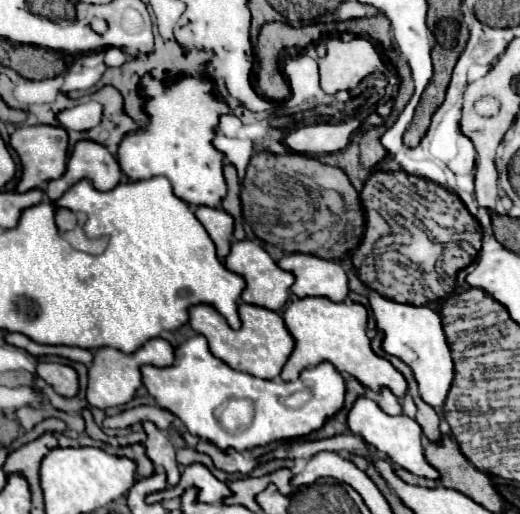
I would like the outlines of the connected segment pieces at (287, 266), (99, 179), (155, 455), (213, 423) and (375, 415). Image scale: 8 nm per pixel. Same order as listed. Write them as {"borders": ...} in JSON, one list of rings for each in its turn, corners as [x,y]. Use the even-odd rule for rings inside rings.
{"borders":[[[[286,254],[278,266],[294,274],[296,282],[292,284],[292,292],[298,298],[322,296],[332,302],[344,302],[348,296],[348,278],[338,262],[310,254]]],[[[82,140],[74,146],[66,172],[58,180],[48,182],[46,194],[50,202],[56,202],[72,184],[84,178],[94,182],[96,188],[112,188],[120,182],[122,170],[108,148],[92,140]]],[[[144,422],[144,432],[148,436],[146,442],[144,442],[146,456],[154,462],[154,466],[162,466],[166,470],[168,484],[176,486],[178,480],[180,480],[180,470],[178,470],[178,464],[176,464],[174,446],[170,444],[168,436],[162,430],[158,430],[152,422]]],[[[194,336],[176,350],[176,366],[142,366],[142,382],[162,408],[170,410],[184,422],[190,434],[216,442],[216,446],[224,446],[224,450],[236,448],[240,452],[246,448],[264,446],[274,440],[284,440],[286,432],[294,428],[296,436],[310,434],[318,430],[330,416],[334,416],[344,404],[344,378],[330,362],[320,362],[318,366],[304,370],[296,382],[262,380],[246,372],[232,370],[228,364],[212,356],[204,336]],[[236,398],[250,398],[254,408],[252,402]],[[218,408],[220,412],[216,418]],[[240,426],[246,428],[236,430]]],[[[360,396],[356,400],[356,404],[352,406],[352,410],[348,412],[348,428],[354,436],[360,436],[368,446],[376,448],[376,452],[380,452],[384,458],[388,458],[390,462],[398,464],[400,468],[416,474],[416,476],[424,476],[424,478],[440,478],[440,472],[430,466],[424,458],[424,450],[422,450],[422,428],[418,426],[416,420],[398,414],[398,416],[390,416],[386,414],[374,400]]]]}

